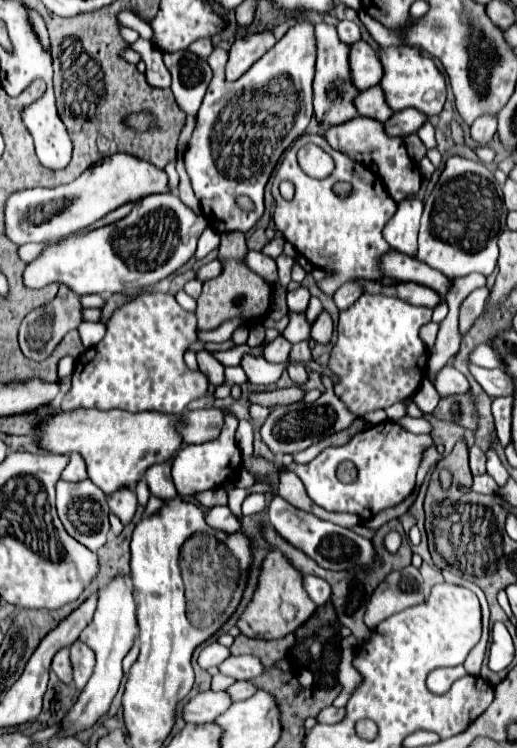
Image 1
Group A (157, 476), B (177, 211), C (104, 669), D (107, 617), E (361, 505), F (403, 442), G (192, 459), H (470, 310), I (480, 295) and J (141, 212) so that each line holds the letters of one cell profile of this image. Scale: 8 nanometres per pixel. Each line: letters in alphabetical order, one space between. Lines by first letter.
A
B J
C D
E F
G
H I

